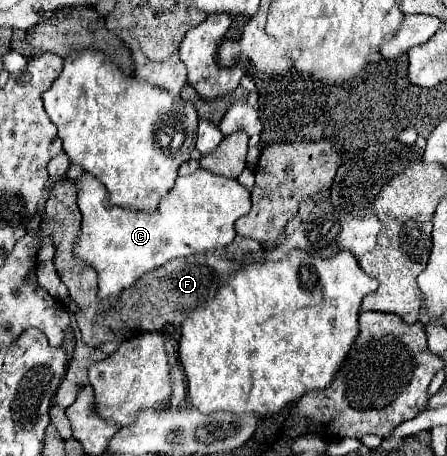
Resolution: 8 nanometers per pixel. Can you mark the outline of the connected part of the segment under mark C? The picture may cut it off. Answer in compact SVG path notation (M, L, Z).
M197 169L187 177L177 177L173 189L159 201L155 211L131 211L109 205L103 185L87 171L73 183L83 215L73 255L97 271L97 299L103 309L113 307L121 293L141 275L161 267L173 257L187 257L229 245L237 235L235 221L251 209L249 191L245 187L235 179L225 179L205 169Z

